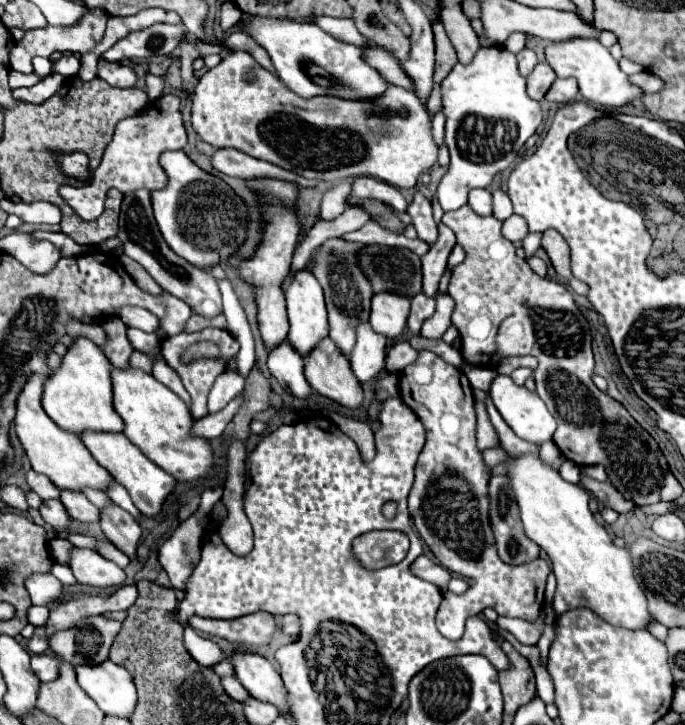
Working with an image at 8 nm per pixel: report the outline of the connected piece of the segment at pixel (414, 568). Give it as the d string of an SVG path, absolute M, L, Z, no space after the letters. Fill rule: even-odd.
M419 556L413 564L411 564L411 572L427 582L433 582L439 590L447 590L447 584L451 580L451 572L439 564L435 564L433 560L429 560L427 556Z

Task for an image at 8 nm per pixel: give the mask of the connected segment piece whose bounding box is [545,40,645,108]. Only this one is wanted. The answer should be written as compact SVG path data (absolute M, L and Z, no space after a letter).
M567 40L565 44L555 42L545 48L547 64L555 70L559 78L577 78L579 92L591 104L599 106L627 106L639 98L643 98L643 90L635 86L629 76L619 68L619 62L611 56L611 52L599 40Z

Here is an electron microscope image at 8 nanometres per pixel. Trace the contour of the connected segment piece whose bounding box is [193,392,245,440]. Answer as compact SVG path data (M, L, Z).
M241 392L239 396L235 396L221 412L217 412L217 414L207 414L207 416L203 416L201 420L197 420L195 426L193 426L193 432L195 432L197 436L209 438L209 440L221 436L223 430L225 430L225 426L231 422L231 418L237 414L239 406L243 404L243 398L245 398L245 392Z

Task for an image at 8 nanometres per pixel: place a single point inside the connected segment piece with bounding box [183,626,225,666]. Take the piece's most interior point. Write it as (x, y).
(204, 650)

